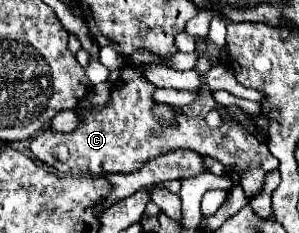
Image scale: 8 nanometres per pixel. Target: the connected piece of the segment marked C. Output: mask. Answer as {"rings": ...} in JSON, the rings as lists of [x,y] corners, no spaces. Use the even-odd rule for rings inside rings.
{"rings":[[[125,66],[117,84],[111,88],[109,106],[81,110],[81,114],[77,114],[79,126],[73,132],[61,134],[49,128],[41,130],[41,134],[31,140],[31,154],[61,174],[131,174],[157,156],[185,148],[199,152],[201,156],[211,156],[223,166],[229,166],[235,174],[241,176],[239,184],[243,186],[245,194],[257,196],[263,188],[265,174],[279,166],[269,148],[259,142],[257,136],[245,134],[245,130],[241,130],[241,126],[237,126],[235,122],[223,122],[215,130],[207,128],[205,114],[211,108],[217,108],[217,102],[211,98],[209,86],[201,86],[193,92],[193,104],[169,106],[175,118],[173,126],[159,122],[153,114],[153,108],[157,106],[157,102],[153,100],[155,90],[157,86],[145,78],[143,68]]]}

